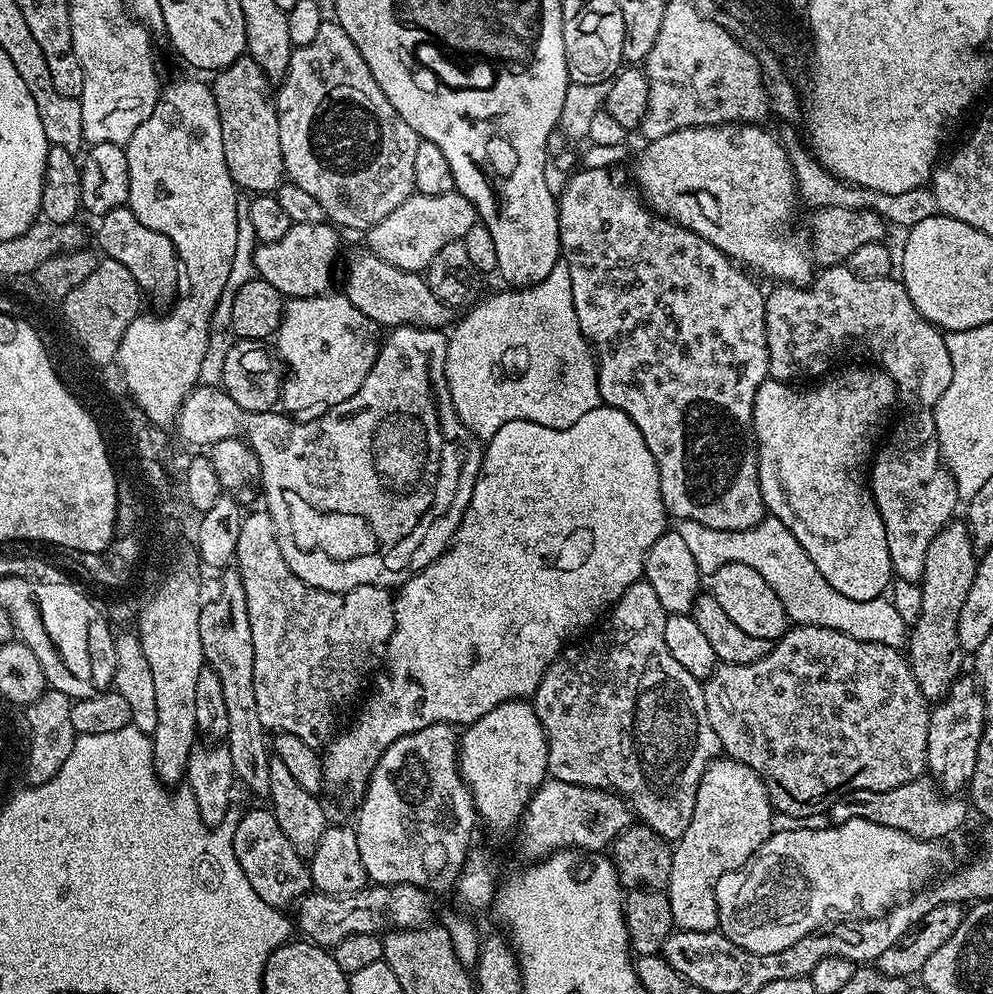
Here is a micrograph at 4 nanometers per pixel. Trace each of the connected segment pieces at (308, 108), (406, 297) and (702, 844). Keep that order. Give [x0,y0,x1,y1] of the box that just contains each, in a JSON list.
[[274,19,420,230],[342,250,453,330],[666,758,774,932]]

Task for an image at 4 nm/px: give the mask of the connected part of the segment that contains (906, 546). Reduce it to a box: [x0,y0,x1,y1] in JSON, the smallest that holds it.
[764,266,958,582]

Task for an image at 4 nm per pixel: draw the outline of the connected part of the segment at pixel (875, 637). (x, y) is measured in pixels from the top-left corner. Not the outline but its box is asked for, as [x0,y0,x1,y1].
[678,514,910,648]

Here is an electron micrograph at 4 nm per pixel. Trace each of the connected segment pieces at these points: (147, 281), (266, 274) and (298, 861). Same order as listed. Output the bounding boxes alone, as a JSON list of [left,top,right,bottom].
[[96,206,182,301],[250,222,340,298],[232,807,313,910]]

